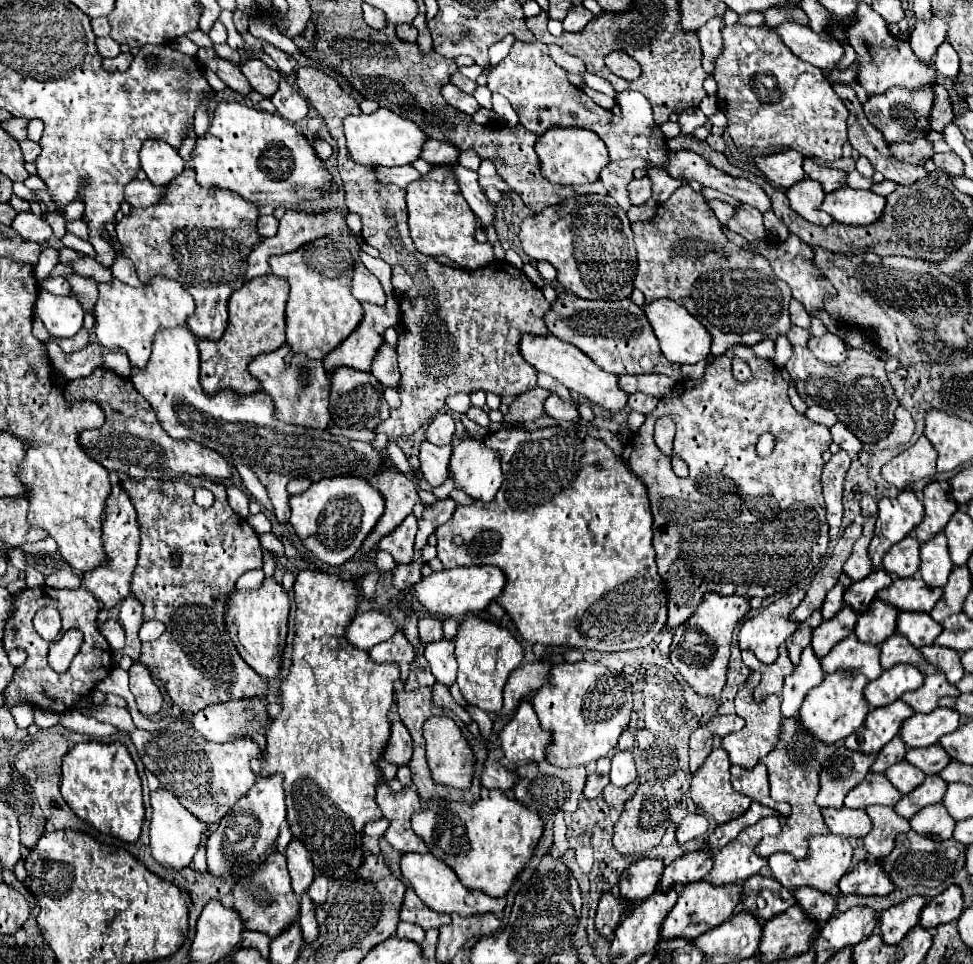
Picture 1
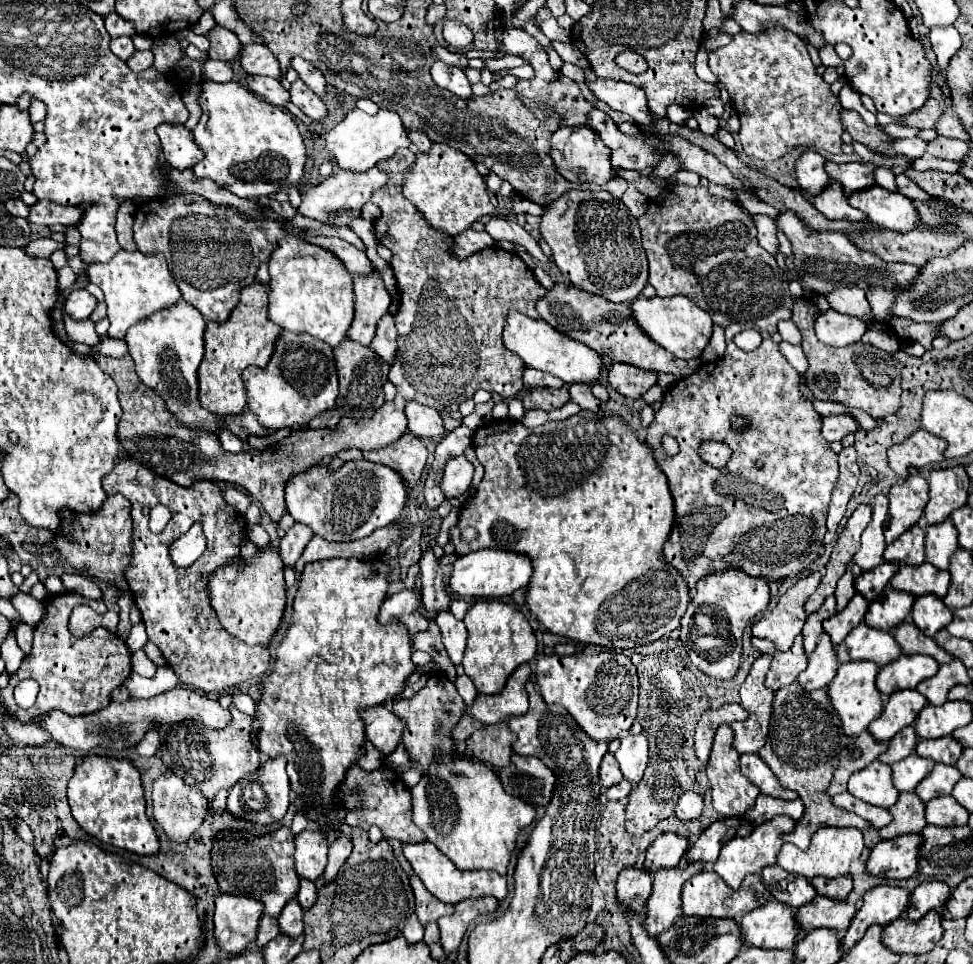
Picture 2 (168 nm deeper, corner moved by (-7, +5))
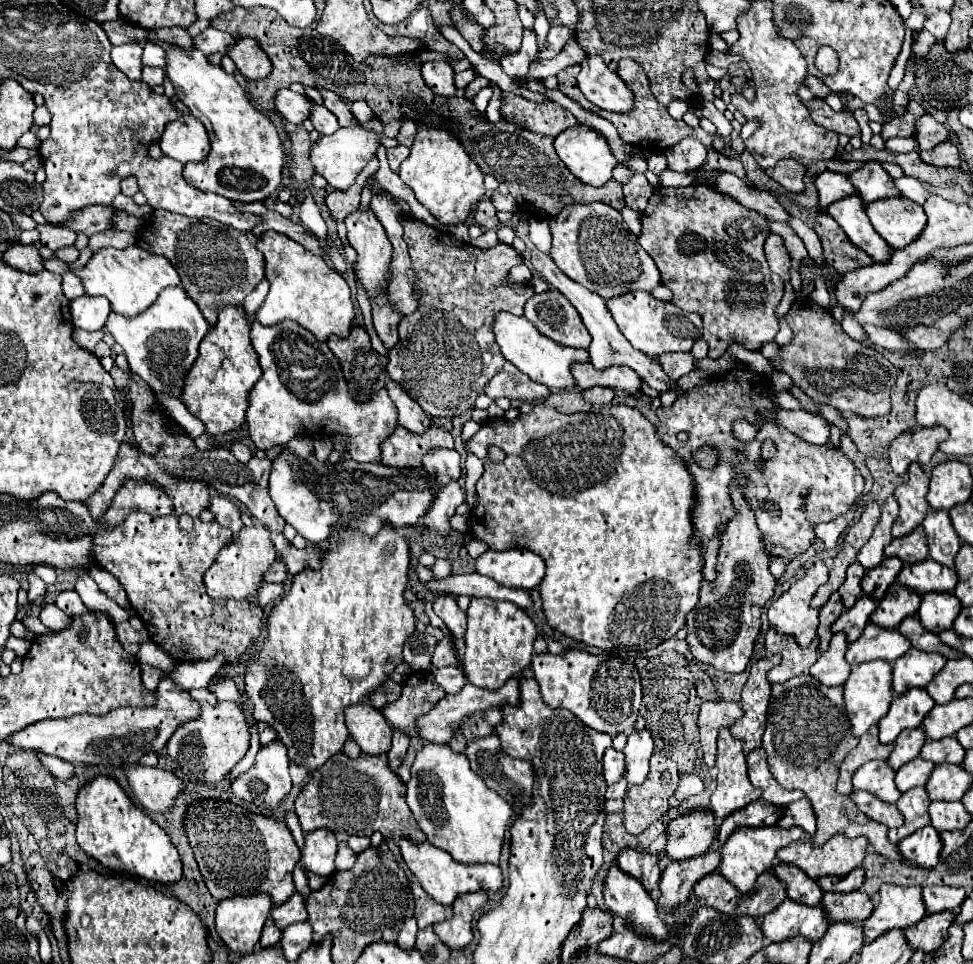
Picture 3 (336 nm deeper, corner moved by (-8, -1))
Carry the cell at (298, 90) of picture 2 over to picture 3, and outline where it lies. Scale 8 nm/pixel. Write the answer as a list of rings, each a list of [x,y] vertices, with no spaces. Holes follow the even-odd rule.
[[[314,104],[310,120],[312,120],[314,128],[316,128],[320,134],[332,134],[332,132],[336,132],[336,130],[340,128],[336,116],[334,116],[326,106],[318,106],[318,104]]]

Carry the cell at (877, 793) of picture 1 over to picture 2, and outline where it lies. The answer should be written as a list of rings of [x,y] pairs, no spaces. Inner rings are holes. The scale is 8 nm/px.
[[[879,760],[849,778],[849,792],[873,806],[889,808],[897,802],[899,790],[891,782],[891,768]]]

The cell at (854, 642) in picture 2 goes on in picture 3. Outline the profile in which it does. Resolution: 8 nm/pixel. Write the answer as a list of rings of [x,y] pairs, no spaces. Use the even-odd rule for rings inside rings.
[[[868,624],[862,636],[850,644],[846,652],[848,664],[862,664],[870,660],[886,660],[894,664],[896,658],[906,654],[912,648],[910,640],[900,634],[900,630],[880,628],[876,624]]]

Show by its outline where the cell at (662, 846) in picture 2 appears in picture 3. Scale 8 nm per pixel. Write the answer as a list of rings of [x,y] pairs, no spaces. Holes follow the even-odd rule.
[[[698,808],[688,814],[678,816],[668,824],[666,854],[672,860],[686,860],[708,852],[716,840],[716,822],[712,810]]]

